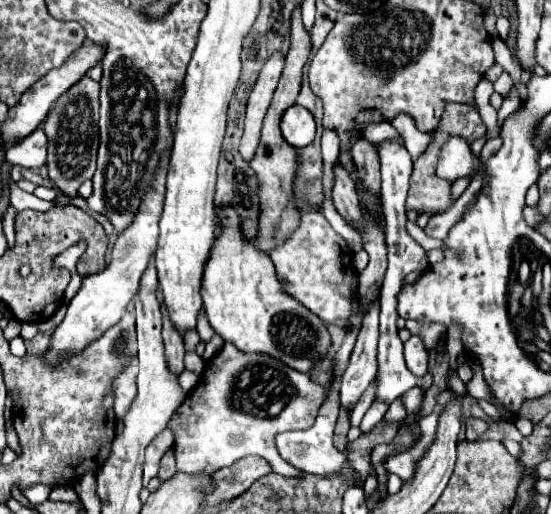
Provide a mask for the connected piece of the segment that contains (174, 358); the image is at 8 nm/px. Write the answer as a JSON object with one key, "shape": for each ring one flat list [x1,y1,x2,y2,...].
{"shape":[[157,289,157,299,161,305,161,313,163,313,163,341,165,341,165,353,167,353,167,361,173,373,181,375,183,373,183,355,185,355,185,347,183,347,183,335,177,331,177,327,173,325,173,321,167,317,167,309,165,309,165,301,161,291]]}

